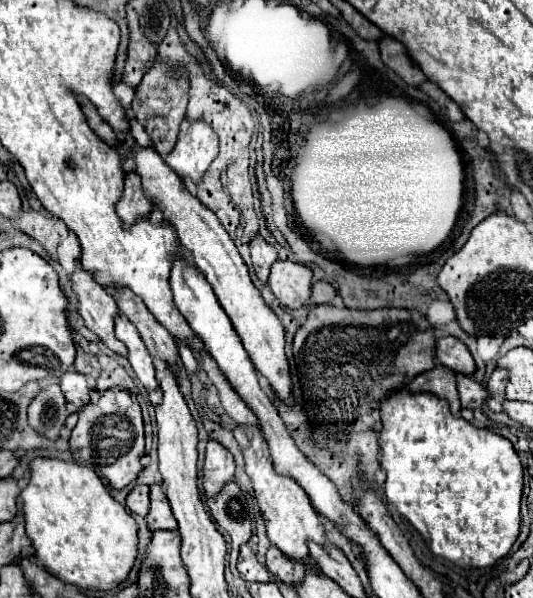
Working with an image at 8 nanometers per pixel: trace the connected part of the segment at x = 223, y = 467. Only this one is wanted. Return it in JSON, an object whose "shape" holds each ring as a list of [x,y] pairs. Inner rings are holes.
{"shape":[[[208,441],[204,467],[202,467],[202,487],[206,497],[212,497],[220,491],[224,483],[228,483],[234,475],[234,459],[226,447],[218,441]]]}

